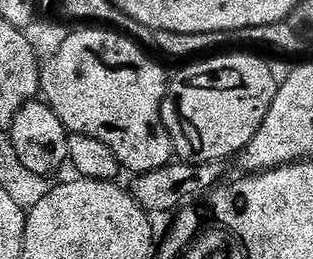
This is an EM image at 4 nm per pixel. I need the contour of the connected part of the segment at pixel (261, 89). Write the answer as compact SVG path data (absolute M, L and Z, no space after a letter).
M240 52L195 60L192 66L185 67L176 78L174 75L168 81L167 94L163 98L163 123L175 149L174 157L180 163L203 165L206 162L223 162L230 154L238 155L247 147L249 140L253 140L273 104L277 89L274 72L253 55L251 52Z

